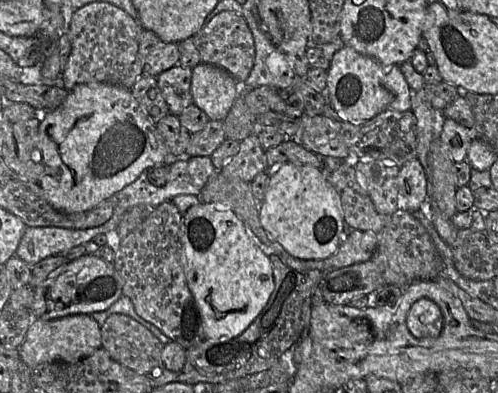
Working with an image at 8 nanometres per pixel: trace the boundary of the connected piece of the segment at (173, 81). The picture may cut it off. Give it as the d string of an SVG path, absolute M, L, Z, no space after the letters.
M180 64L163 71L157 77L157 84L167 106L169 113L179 116L193 103L191 93L192 69Z

